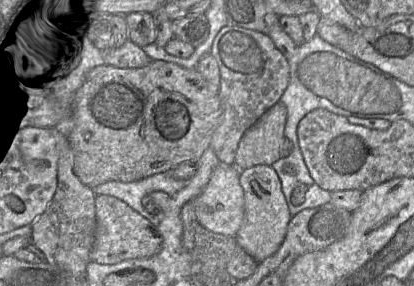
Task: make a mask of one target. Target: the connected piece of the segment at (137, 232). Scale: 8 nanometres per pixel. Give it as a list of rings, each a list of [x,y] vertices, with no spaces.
[[[112,196],[95,199],[97,228],[90,260],[98,264],[114,265],[130,259],[147,259],[161,250],[162,238],[156,227],[125,202]]]

